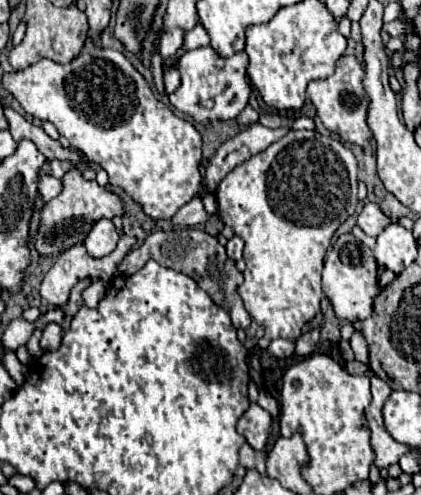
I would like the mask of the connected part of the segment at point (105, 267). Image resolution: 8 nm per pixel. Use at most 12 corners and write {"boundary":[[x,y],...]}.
{"boundary":[[121,235],[111,255],[83,245],[61,253],[41,283],[43,301],[63,307],[83,277],[111,281],[135,239]]}

